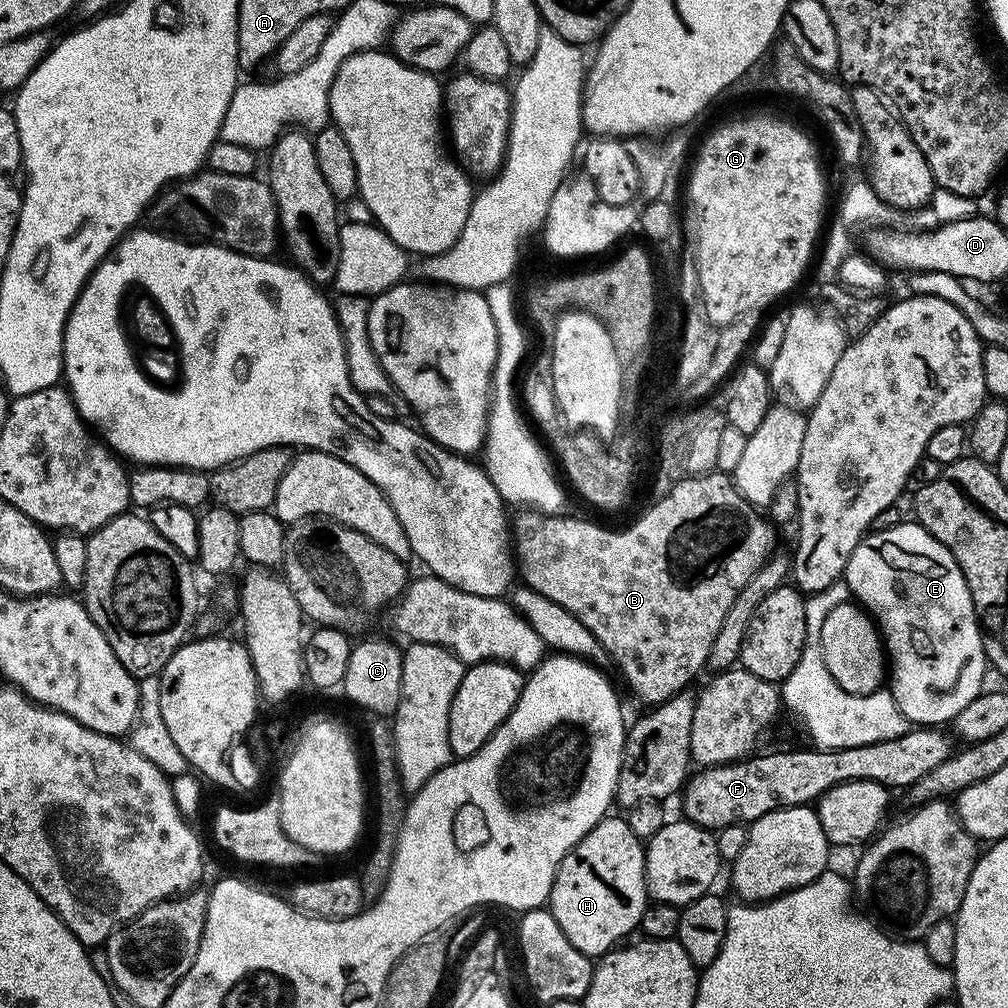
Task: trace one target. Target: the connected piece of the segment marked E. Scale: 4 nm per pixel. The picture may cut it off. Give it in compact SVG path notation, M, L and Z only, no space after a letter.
M902 522L890 530L872 532L865 535L860 545L854 550L854 554L850 554L850 562L846 566L842 580L845 585L848 583L849 590L856 595L853 596L855 603L870 613L872 619L876 622L876 627L880 629L886 649L886 660L890 665L890 684L892 680L890 691L894 702L897 703L898 710L908 721L916 726L944 726L951 722L959 712L966 710L966 706L970 706L970 702L974 702L974 698L980 695L985 687L984 668L986 669L986 661L984 658L984 643L980 637L980 621L976 618L976 607L970 598L966 578L962 574L958 562L954 562L950 550L946 550L946 546L942 546L942 542L935 540L922 525L915 522L909 522L909 524Z

